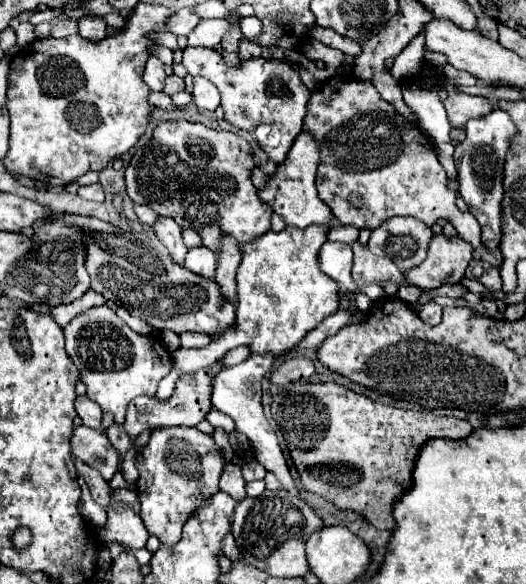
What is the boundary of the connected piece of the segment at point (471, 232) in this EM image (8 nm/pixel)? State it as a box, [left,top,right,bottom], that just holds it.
[304,82,502,266]

